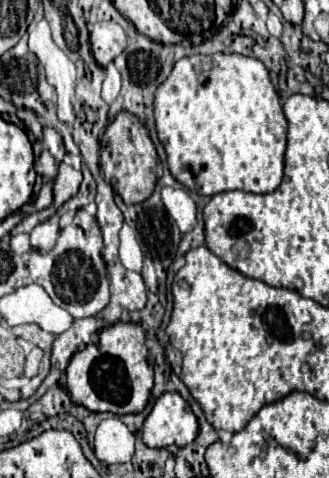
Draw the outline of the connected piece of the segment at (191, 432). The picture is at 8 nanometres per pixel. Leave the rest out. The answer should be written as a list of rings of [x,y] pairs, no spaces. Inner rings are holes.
[[[178,392],[162,394],[142,426],[142,440],[150,448],[188,446],[198,434],[198,420]]]

